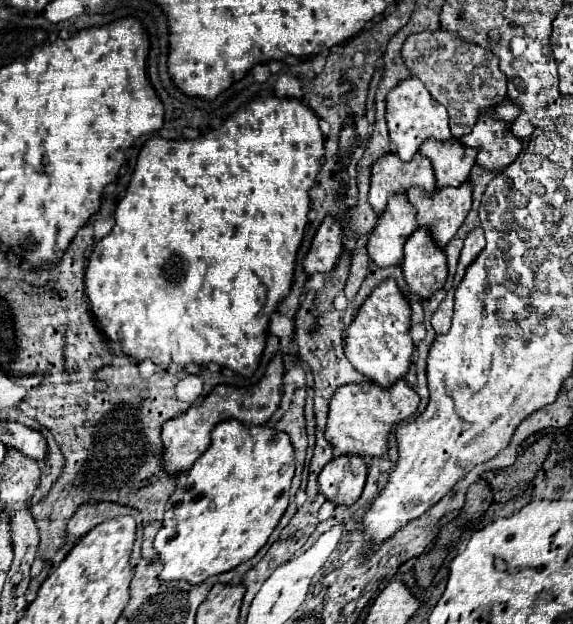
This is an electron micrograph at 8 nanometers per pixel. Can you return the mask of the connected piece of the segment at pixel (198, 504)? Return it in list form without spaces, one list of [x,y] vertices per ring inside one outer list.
[[[235,419],[219,423],[211,433],[209,449],[193,463],[185,487],[177,487],[165,505],[163,529],[155,537],[155,549],[165,565],[159,579],[199,585],[211,575],[221,575],[249,561],[267,543],[289,505],[289,487],[295,473],[295,457],[287,433],[257,425],[245,427]]]

